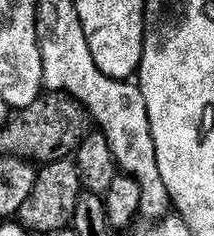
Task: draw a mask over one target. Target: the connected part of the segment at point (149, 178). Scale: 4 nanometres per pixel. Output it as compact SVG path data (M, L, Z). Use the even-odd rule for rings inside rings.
M67 50L67 58L59 62L43 62L51 70L43 70L43 84L48 91L62 92L76 98L87 111L90 121L107 137L109 148L115 157L115 165L124 175L132 175L140 186L140 215L149 214L159 218L173 203L161 180L161 168L157 168L157 148L153 144L149 112L138 85L130 81L118 82L105 76L97 68L89 50ZM79 54L79 62L71 62Z

